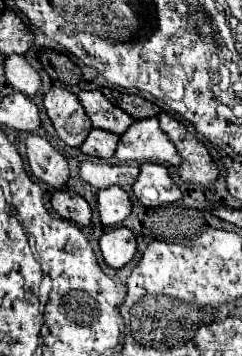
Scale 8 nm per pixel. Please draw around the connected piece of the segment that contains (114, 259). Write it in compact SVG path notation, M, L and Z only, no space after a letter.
M121 226L101 236L99 248L111 268L123 268L137 254L137 238L129 228Z

